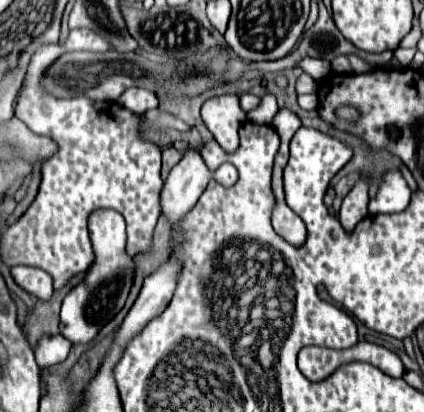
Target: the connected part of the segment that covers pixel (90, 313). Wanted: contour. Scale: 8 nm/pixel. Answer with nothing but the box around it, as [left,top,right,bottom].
[59,209,135,345]

